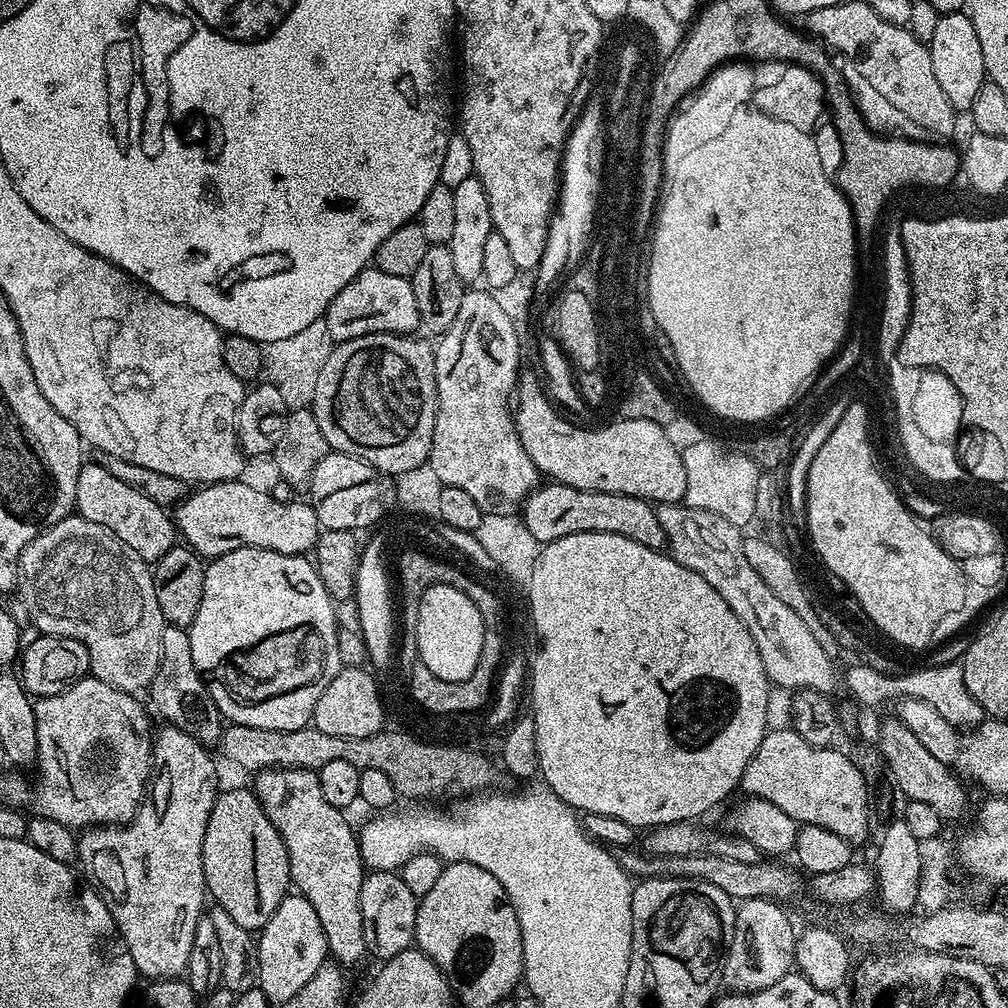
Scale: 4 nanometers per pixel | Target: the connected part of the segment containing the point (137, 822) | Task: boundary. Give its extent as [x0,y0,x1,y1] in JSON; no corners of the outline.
[75,726,218,982]

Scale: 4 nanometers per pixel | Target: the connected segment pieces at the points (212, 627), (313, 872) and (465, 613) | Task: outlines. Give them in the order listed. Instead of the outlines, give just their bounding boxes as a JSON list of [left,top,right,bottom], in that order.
[[186,548,342,730],[254,768,366,966],[416,585,485,682]]

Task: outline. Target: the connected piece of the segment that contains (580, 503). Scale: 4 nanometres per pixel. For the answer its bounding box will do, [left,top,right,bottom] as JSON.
[522,482,665,549]

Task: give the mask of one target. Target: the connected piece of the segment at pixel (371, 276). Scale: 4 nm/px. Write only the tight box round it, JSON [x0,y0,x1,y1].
[322,266,420,342]

